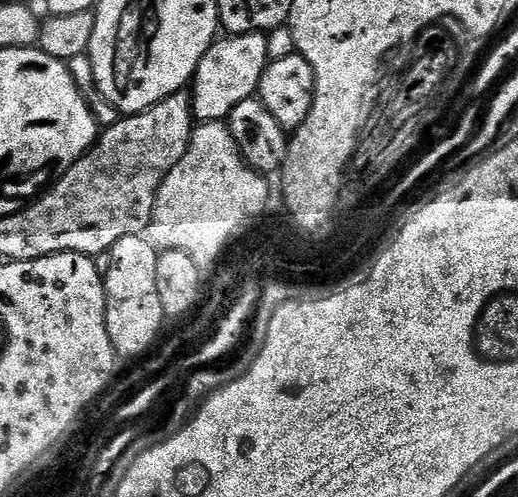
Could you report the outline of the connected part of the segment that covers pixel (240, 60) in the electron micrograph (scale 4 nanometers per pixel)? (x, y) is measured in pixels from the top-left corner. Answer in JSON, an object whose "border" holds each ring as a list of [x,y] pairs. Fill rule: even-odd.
{"border":[[[236,33],[215,40],[196,67],[189,86],[190,111],[195,122],[226,121],[240,103],[257,94],[258,84],[268,64],[264,33]]]}

